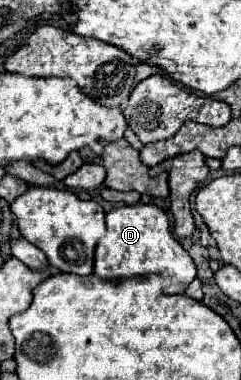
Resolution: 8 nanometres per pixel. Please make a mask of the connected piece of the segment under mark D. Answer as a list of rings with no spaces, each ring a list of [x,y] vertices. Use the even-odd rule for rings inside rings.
[[[138,203],[113,208],[105,216],[107,234],[97,242],[93,274],[103,280],[131,278],[145,274],[159,274],[171,280],[165,294],[185,292],[191,280],[197,276],[195,264],[189,252],[171,236],[167,214],[154,204]]]

